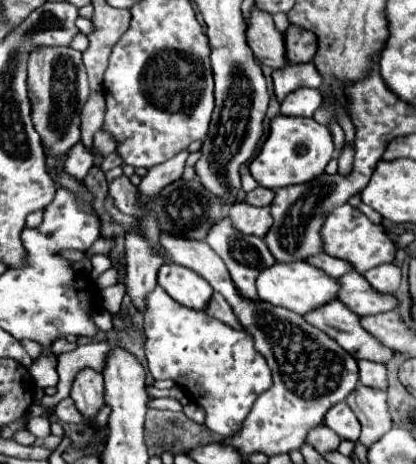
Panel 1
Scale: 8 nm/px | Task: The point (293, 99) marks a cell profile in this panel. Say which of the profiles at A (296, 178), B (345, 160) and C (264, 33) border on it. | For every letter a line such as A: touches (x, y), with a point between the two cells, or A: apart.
A: touches (295, 116)
B: apart
C: apart

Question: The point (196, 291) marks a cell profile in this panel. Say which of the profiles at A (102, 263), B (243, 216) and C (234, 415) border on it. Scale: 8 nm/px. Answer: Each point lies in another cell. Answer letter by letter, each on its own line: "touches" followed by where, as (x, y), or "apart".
A: apart
B: apart
C: touches (177, 300)

